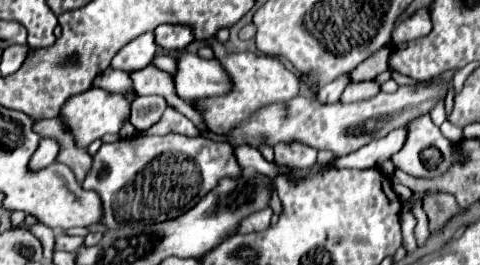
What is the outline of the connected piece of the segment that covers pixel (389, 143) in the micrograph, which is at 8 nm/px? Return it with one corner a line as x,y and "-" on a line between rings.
405,128
393,130
389,132
385,138
381,140
373,140
367,146
343,156
337,160
337,166
345,166
345,168
371,168
371,166
379,166
383,162
387,162
391,158
391,154
399,152
403,148
405,142

